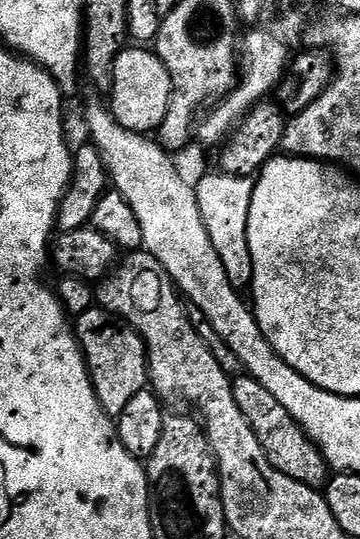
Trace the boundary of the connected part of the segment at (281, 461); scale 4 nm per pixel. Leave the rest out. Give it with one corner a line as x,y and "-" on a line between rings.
238,376
233,381
233,394
235,403
239,403
239,411
243,411
243,419
247,419
251,431
255,431
255,439
259,439
271,467
275,467
283,475
307,487
320,490
326,484
331,470
325,463
324,455
317,450
314,441
299,427
299,423
295,423
295,419
287,415
287,410
264,387
259,387
259,383
255,383
253,377

